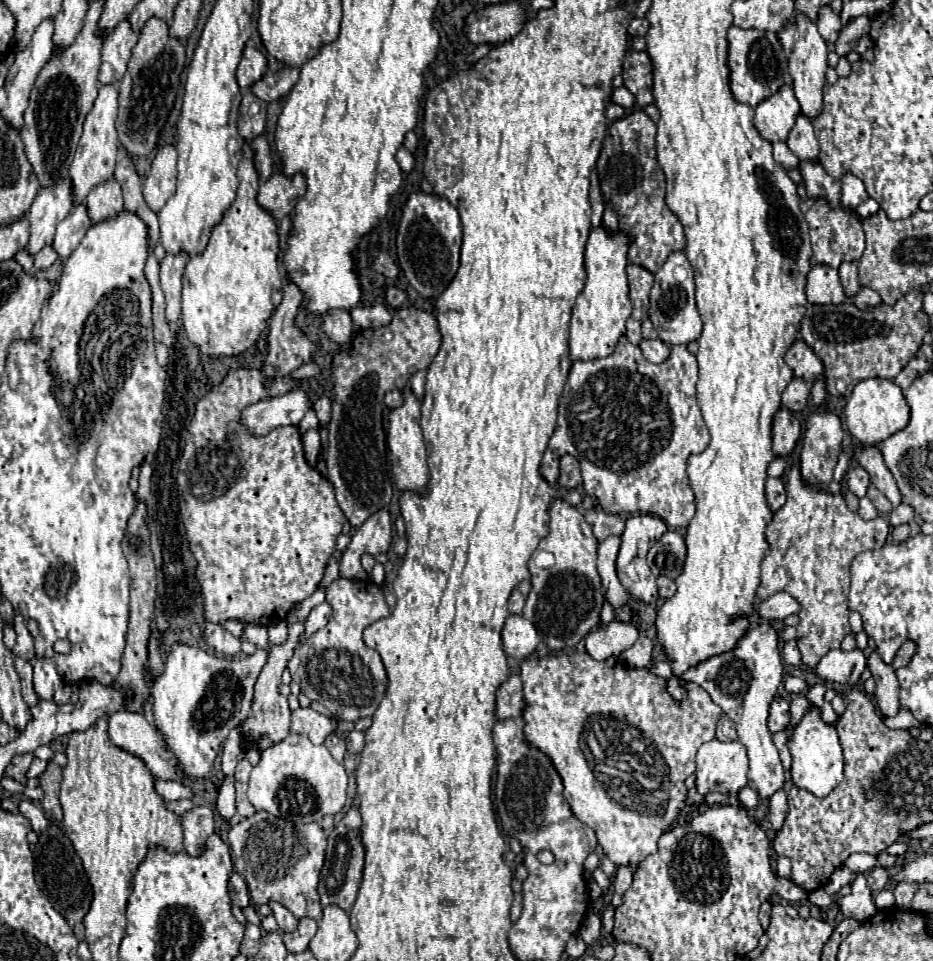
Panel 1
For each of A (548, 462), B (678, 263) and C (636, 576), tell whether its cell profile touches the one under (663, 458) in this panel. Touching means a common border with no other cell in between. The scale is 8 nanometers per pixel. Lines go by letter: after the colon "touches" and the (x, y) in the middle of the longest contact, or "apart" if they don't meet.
A: touches (553, 452)
B: touches (679, 344)
C: touches (650, 514)

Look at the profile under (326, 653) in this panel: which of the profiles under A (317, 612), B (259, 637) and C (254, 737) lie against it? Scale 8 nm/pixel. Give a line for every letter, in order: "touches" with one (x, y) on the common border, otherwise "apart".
A: touches (326, 623)
B: apart
C: touches (293, 653)

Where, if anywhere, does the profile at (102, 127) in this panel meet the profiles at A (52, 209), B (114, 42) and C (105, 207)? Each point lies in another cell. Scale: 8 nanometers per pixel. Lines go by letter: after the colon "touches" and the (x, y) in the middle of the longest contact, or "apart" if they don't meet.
A: touches (74, 189)
B: touches (109, 82)
C: touches (97, 185)

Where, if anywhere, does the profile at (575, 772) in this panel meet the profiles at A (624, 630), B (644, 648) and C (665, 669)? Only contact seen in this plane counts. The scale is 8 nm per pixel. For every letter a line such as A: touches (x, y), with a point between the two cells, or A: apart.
A: touches (598, 659)
B: touches (629, 666)
C: touches (656, 673)

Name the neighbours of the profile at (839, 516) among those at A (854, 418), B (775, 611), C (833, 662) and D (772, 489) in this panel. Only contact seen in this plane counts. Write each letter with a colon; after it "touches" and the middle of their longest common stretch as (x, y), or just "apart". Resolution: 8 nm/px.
A: apart
B: touches (789, 595)
C: touches (824, 655)
D: touches (786, 496)

